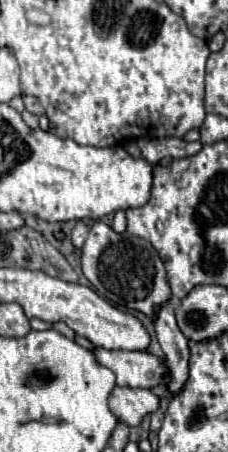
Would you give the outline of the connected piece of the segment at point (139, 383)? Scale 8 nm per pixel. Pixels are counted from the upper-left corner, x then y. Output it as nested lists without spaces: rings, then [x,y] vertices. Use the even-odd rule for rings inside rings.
[[[96,347],[92,353],[100,365],[106,365],[116,375],[118,385],[150,389],[166,375],[164,361],[146,351],[108,351]]]

